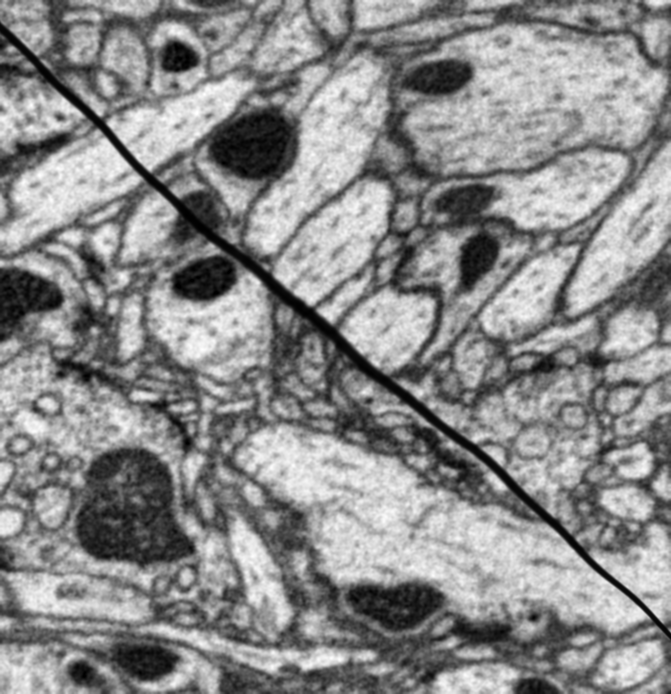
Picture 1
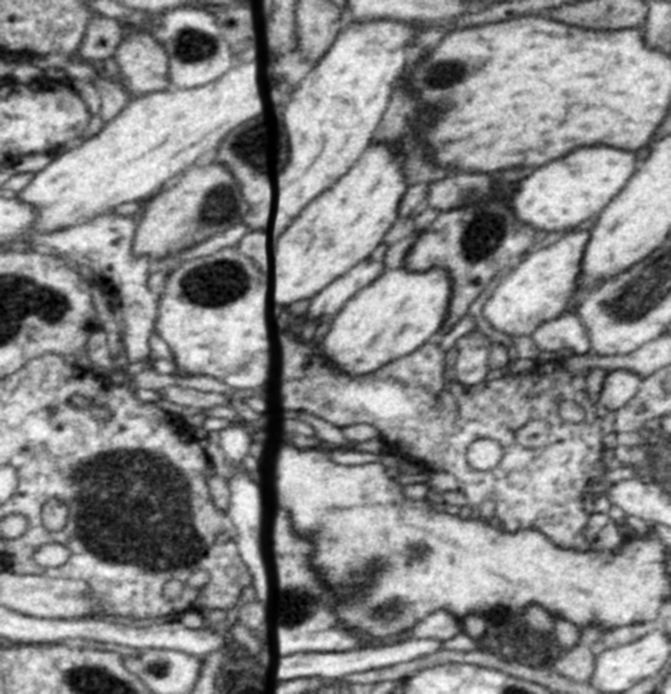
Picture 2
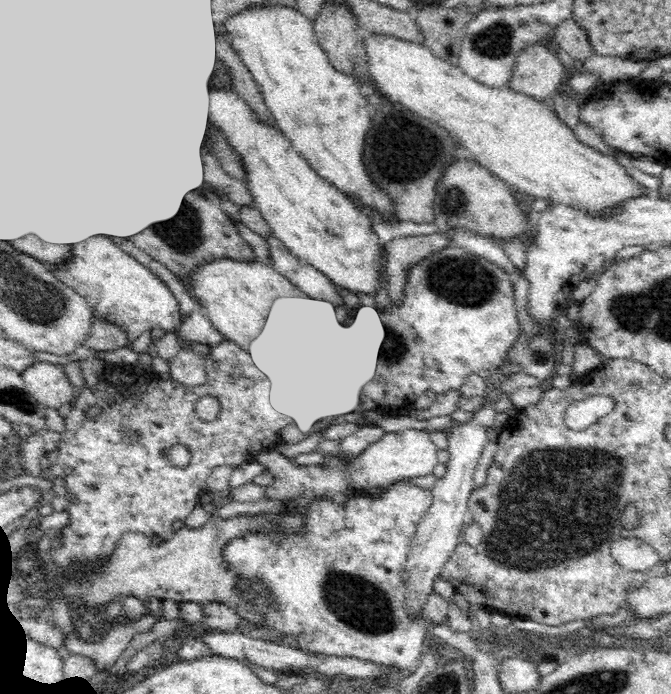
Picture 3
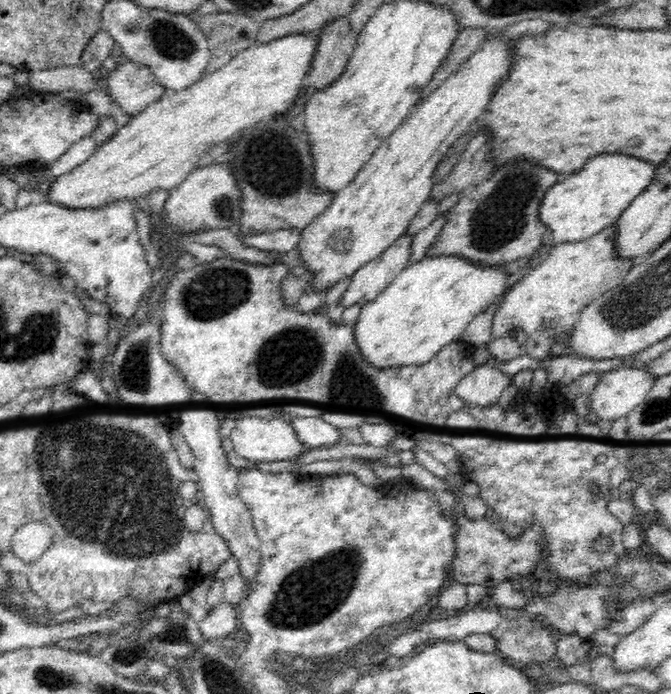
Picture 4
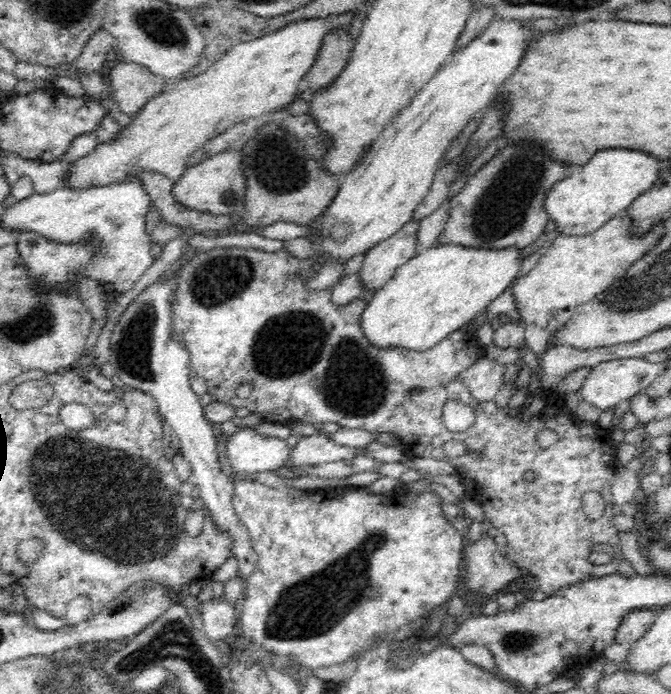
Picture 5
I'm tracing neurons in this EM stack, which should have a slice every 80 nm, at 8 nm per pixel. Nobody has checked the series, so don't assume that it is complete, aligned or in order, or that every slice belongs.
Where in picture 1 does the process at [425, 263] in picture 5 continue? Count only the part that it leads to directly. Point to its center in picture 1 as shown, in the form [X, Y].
[381, 336]

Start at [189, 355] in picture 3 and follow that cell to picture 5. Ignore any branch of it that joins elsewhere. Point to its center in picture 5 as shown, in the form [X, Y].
[482, 379]

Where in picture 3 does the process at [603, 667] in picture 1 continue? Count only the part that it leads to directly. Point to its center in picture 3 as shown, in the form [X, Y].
[33, 664]

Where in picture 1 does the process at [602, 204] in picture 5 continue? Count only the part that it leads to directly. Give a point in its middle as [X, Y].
[569, 190]

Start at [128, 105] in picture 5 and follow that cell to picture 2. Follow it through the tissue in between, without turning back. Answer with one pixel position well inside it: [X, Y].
[142, 63]

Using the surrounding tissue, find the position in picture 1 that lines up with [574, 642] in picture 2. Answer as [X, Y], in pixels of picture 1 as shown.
[586, 638]

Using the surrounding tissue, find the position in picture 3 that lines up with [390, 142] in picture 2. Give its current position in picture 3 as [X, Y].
[268, 142]

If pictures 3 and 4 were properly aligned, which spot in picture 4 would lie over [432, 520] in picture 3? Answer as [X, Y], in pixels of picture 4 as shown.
[238, 508]

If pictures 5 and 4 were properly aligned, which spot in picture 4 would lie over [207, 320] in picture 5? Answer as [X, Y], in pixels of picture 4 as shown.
[207, 335]

